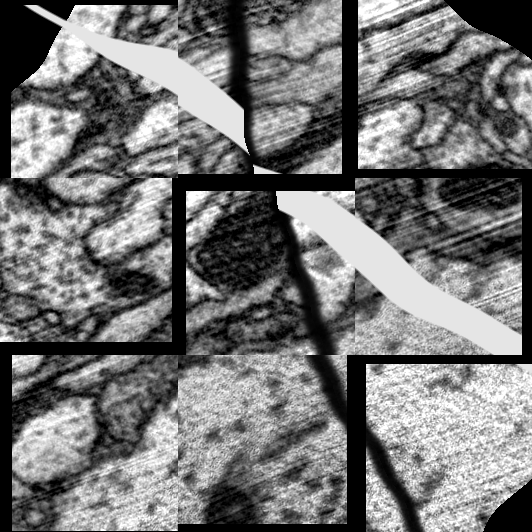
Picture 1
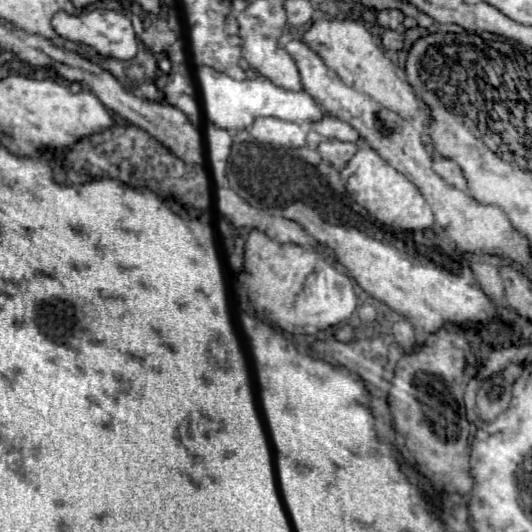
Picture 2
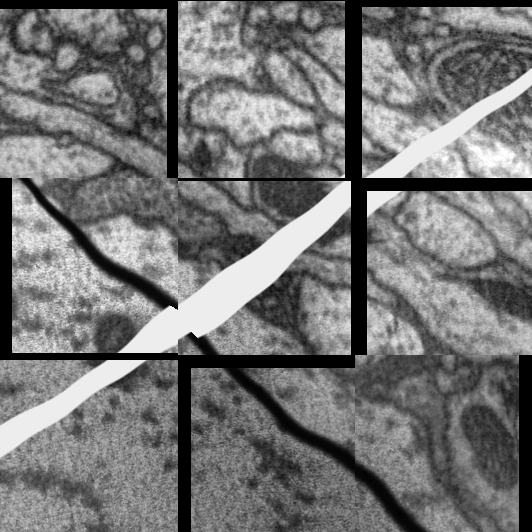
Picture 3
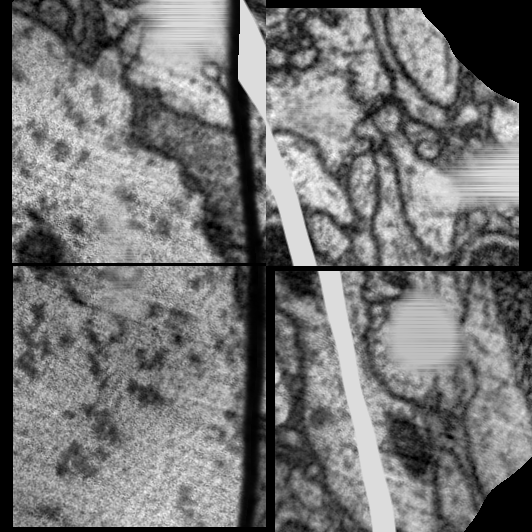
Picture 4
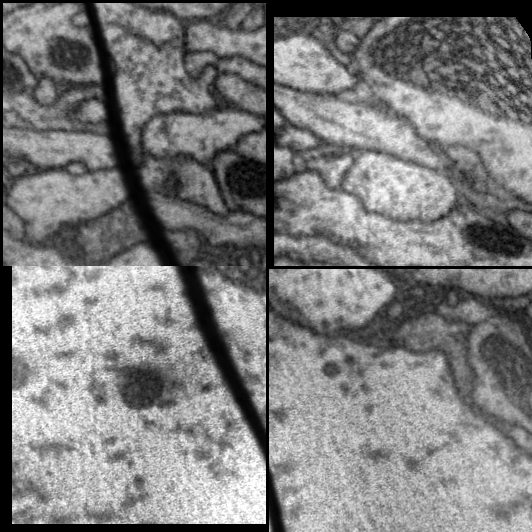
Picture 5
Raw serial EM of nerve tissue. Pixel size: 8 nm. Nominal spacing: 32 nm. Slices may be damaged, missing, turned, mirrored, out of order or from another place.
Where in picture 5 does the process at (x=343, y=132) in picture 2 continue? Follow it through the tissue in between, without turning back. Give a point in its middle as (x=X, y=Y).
(x=300, y=140)

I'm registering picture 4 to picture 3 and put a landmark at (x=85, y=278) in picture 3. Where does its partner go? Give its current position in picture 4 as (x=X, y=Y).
(x=62, y=186)

